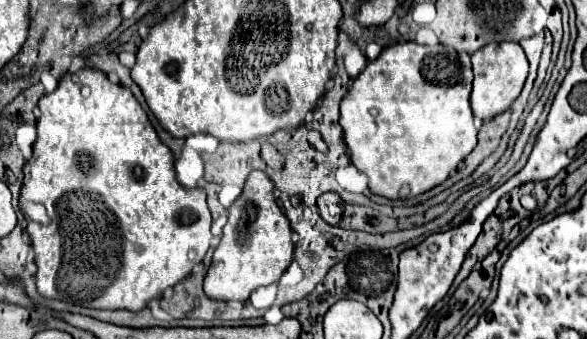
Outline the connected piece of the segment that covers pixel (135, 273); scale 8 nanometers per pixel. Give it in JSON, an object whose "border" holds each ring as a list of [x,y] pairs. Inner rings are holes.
{"border":[[[85,67],[79,73],[81,85],[75,85],[71,81],[71,75],[63,75],[59,81],[59,87],[51,95],[43,95],[39,99],[39,109],[41,117],[37,119],[37,141],[33,145],[33,157],[25,163],[23,167],[23,185],[21,185],[21,205],[23,203],[43,203],[47,209],[47,215],[51,217],[49,225],[39,225],[31,223],[27,225],[27,235],[33,239],[31,247],[35,253],[35,265],[37,265],[37,291],[47,297],[47,299],[61,299],[73,305],[81,307],[91,307],[91,309],[127,309],[127,311],[141,311],[145,309],[151,299],[157,299],[167,287],[173,287],[181,279],[185,279],[191,269],[200,263],[211,243],[211,213],[205,201],[205,191],[203,189],[185,189],[177,183],[175,179],[175,169],[173,169],[173,155],[167,145],[163,145],[143,111],[143,107],[137,103],[133,93],[123,87],[115,85],[107,79],[103,71]],[[75,257],[81,261],[81,265],[75,269]]]}

